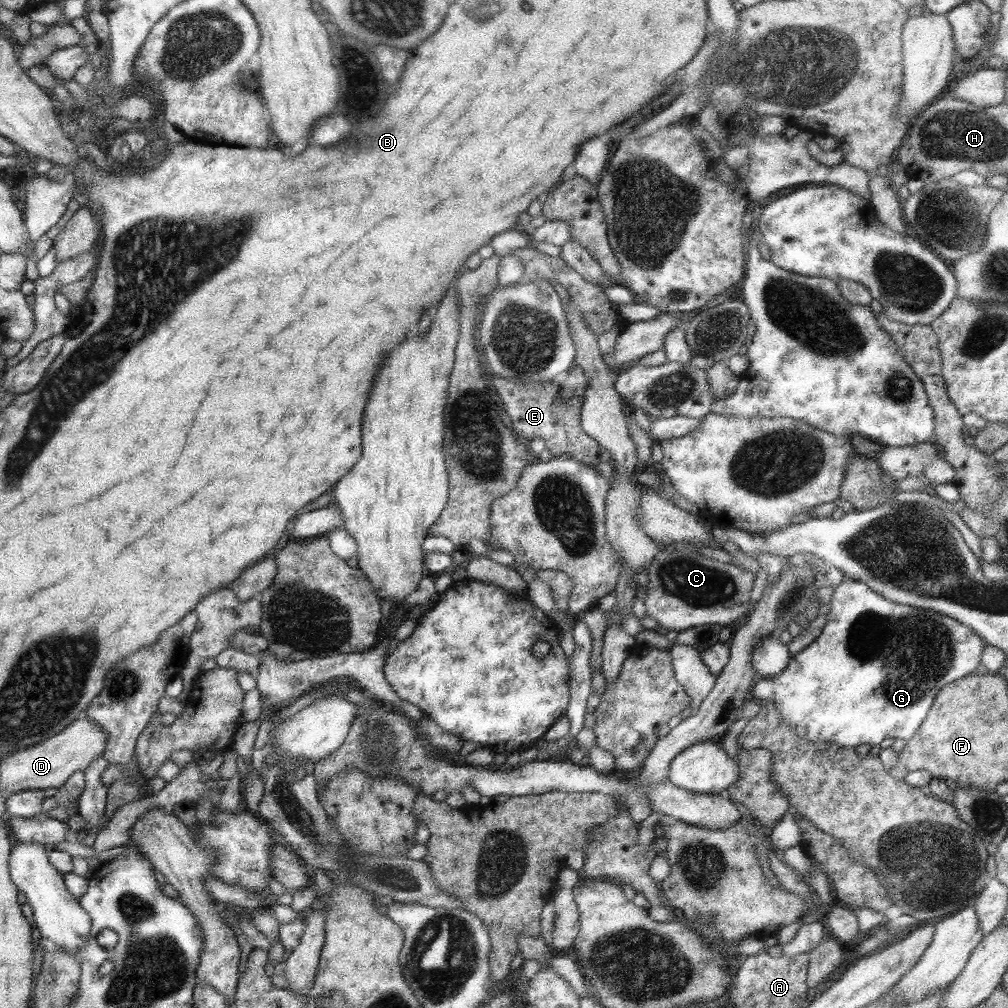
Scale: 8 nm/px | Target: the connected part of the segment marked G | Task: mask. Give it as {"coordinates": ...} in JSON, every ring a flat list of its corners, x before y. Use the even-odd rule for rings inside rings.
{"coordinates":[[844,578,844,580,835,586,833,595,828,602,829,612,827,612,827,620,821,628,819,636,808,644,805,649,791,657,791,660,785,665,785,668,777,675,771,678,756,678,751,686,750,699,757,701,760,704,771,703,777,711,779,720,788,724,799,738,805,742,827,742,838,747,855,748,861,744,868,744,875,750,881,740,885,738,894,738,895,740,909,740,910,736,915,734,917,727,925,718,935,692,943,686,955,682,961,677,973,673,977,665,980,663,980,656,982,655,985,643,981,640,978,634,969,630,969,628,958,624,955,620,940,613,932,612,926,609,919,609,916,607,909,607,905,604,895,604,893,601,885,600,885,597,879,596,867,585,860,581]]}

